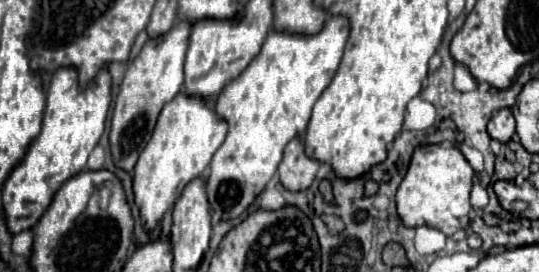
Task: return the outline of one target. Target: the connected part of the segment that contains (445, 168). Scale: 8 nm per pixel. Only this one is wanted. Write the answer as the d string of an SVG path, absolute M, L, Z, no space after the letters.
M428 144L414 150L410 168L396 192L396 206L404 226L432 226L446 236L468 228L470 224L470 190L474 186L474 168L468 164L458 146Z

